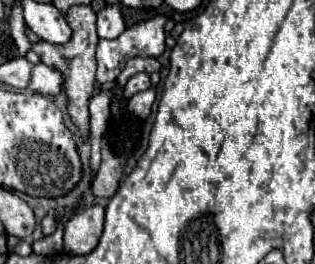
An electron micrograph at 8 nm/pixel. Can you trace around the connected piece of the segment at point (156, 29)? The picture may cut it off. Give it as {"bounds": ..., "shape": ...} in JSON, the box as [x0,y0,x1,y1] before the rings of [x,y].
{"bounds":[96,16,166,84],"shape":[[[154,16],[150,20],[138,22],[126,28],[114,40],[100,40],[96,50],[98,84],[106,84],[118,78],[126,60],[134,56],[154,56],[158,58],[166,50],[166,34],[164,34],[164,16]]]}

